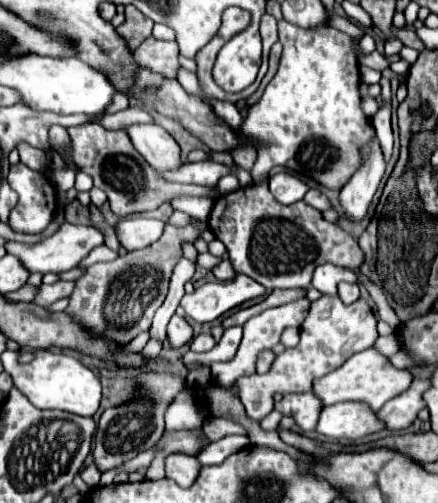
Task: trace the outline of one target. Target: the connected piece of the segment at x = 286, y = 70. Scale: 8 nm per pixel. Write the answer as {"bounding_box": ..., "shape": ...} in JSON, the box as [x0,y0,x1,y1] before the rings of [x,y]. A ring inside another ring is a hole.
{"bounding_box":[240,18,374,190],"shape":[[[284,18],[278,22],[278,32],[284,46],[280,68],[266,86],[262,98],[254,106],[250,106],[248,116],[240,126],[244,136],[250,138],[258,150],[252,176],[260,178],[262,174],[268,174],[272,166],[284,166],[294,174],[316,180],[328,190],[340,190],[346,186],[346,180],[350,180],[350,176],[354,176],[354,172],[362,166],[360,148],[368,146],[370,140],[374,140],[374,126],[360,104],[362,98],[358,58],[352,48],[350,36],[330,26],[308,30],[298,28]]]}

